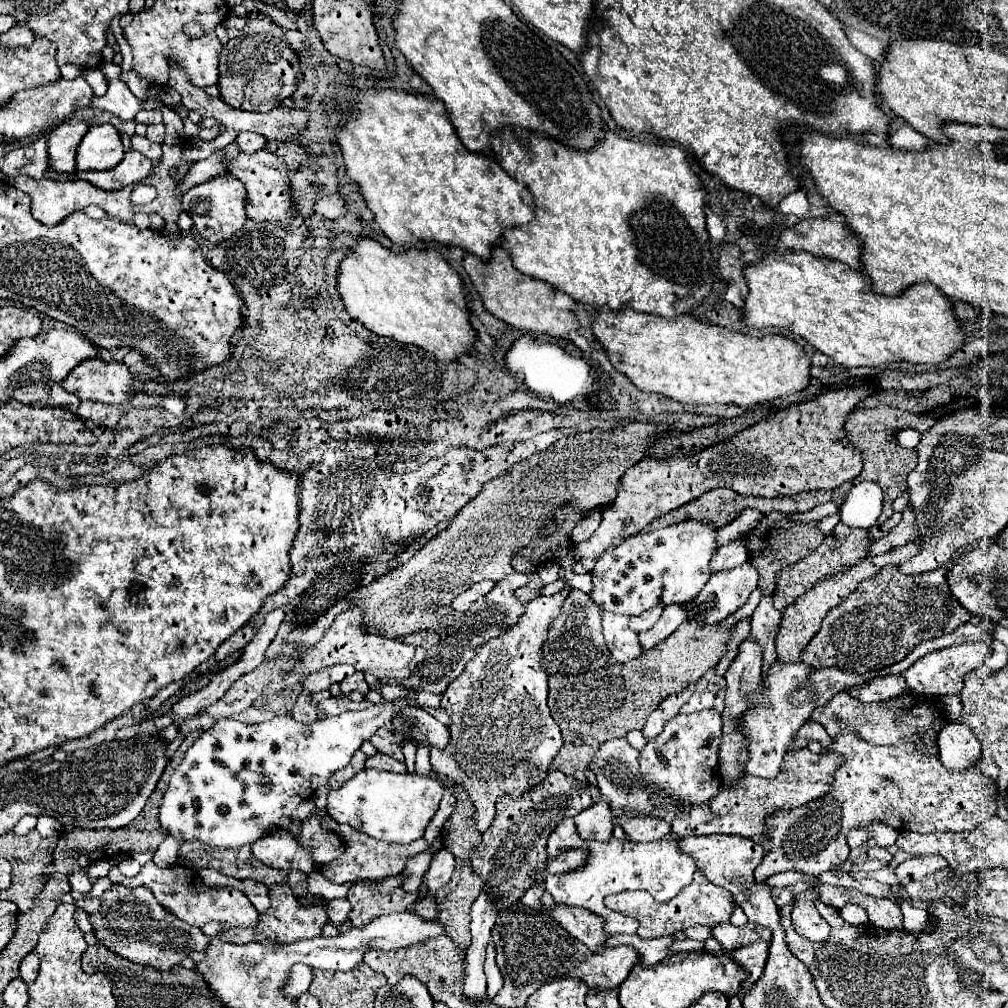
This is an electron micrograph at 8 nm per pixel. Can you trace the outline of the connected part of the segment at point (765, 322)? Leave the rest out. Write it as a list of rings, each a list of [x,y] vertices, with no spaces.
[[[787,251],[785,255],[769,253],[757,263],[747,265],[743,275],[747,279],[749,293],[743,299],[741,319],[749,329],[789,329],[843,367],[879,367],[899,359],[909,363],[939,363],[947,359],[965,339],[961,327],[957,325],[951,301],[931,283],[915,283],[895,297],[879,295],[867,287],[867,277],[861,271],[855,271],[841,261],[813,257],[813,253],[807,251]]]

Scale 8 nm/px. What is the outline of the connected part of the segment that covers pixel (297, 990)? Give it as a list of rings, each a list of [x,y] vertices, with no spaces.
[[[293,965],[291,971],[289,971],[289,977],[287,977],[283,995],[287,999],[293,999],[293,1001],[299,999],[299,995],[303,995],[309,989],[311,979],[313,979],[311,967],[307,967],[307,965]]]

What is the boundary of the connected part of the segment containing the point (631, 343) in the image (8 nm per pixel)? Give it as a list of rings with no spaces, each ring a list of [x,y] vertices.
[[[603,307],[593,317],[593,335],[601,343],[611,365],[629,377],[629,381],[641,391],[651,391],[665,395],[681,403],[735,403],[735,405],[755,405],[763,401],[773,401],[781,395],[801,391],[809,385],[809,359],[805,357],[803,347],[793,339],[783,335],[765,335],[753,337],[737,331],[729,331],[719,325],[701,323],[691,315],[679,315],[665,319],[659,315],[637,313],[633,309],[611,311]]]

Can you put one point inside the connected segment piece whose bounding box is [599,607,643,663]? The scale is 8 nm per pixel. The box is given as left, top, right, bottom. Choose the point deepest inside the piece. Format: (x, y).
(622, 642)

